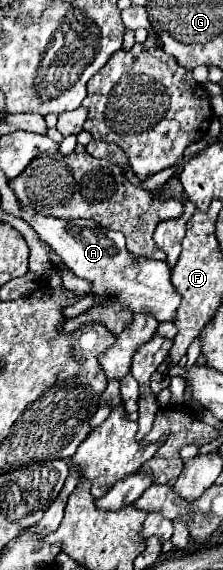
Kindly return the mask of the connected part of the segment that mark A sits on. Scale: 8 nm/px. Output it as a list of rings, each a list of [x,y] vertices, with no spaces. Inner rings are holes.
[[[26,208],[22,212],[22,220],[26,220],[36,230],[36,234],[56,250],[56,254],[76,276],[92,282],[96,294],[110,292],[114,298],[124,298],[124,308],[132,312],[150,314],[158,322],[174,322],[174,310],[180,304],[180,296],[170,282],[170,266],[166,262],[144,260],[140,256],[136,258],[132,252],[128,252],[120,232],[106,230],[94,220],[78,218],[74,222],[62,222],[58,218],[36,216],[34,210]],[[136,262],[140,262],[140,268],[134,266]]]

